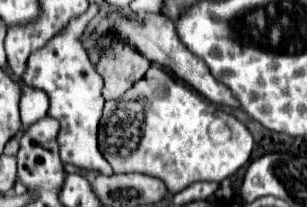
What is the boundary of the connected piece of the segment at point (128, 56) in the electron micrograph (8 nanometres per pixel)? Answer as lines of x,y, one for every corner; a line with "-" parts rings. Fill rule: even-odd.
110,29
100,37
100,51
96,55
96,71
104,79
104,99
122,97
138,79
144,77
152,63
134,47
114,41

